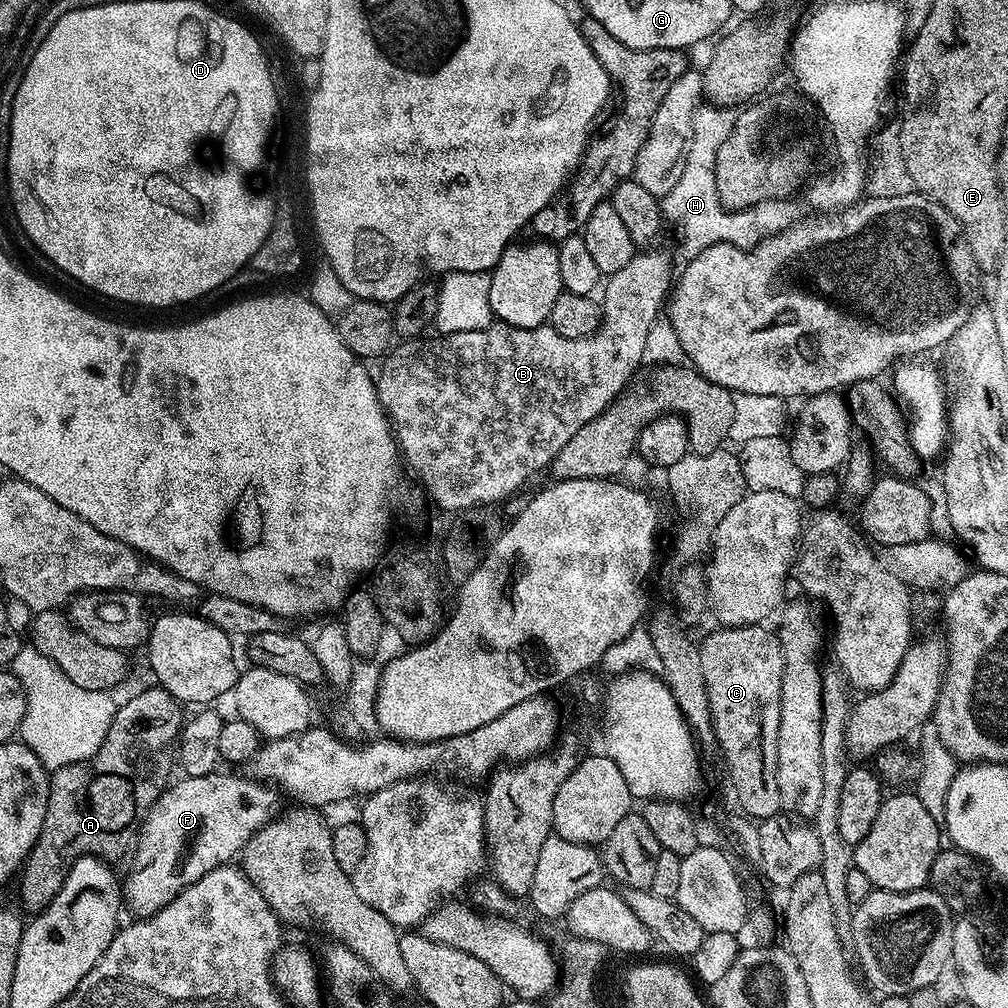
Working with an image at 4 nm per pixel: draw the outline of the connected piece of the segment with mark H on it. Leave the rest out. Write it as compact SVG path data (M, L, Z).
M704 106L696 118L695 139L708 140L705 148L693 147L688 153L688 161L682 170L682 178L674 185L674 190L662 198L665 221L680 227L680 244L688 251L689 257L702 254L715 244L733 244L742 249L752 248L767 238L792 227L791 203L783 200L763 200L755 208L725 208L716 185L716 152L731 134L738 119L737 113L728 106Z

